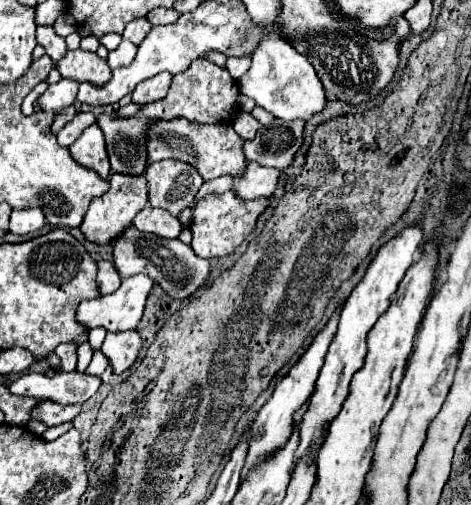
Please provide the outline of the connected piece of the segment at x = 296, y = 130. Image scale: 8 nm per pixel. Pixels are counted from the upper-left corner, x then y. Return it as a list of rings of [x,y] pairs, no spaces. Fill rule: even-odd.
[[[273,119],[271,125],[261,127],[251,141],[243,141],[243,153],[247,161],[255,161],[265,167],[285,169],[291,165],[295,153],[303,145],[305,121]]]

